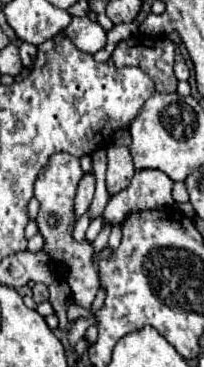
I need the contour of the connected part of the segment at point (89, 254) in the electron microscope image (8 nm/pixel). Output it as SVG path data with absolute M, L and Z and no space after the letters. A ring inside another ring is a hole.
M57 152L49 158L49 162L43 166L35 180L35 198L39 200L39 216L37 216L37 226L39 232L45 238L45 250L53 256L55 264L61 266L63 270L57 272L71 288L73 292L73 302L89 308L97 296L99 290L99 274L97 274L97 262L105 256L111 256L111 250L103 250L97 258L93 258L93 248L87 242L75 242L71 236L75 218L73 218L73 198L77 192L77 184L83 176L81 162L77 156L67 154L67 152Z

